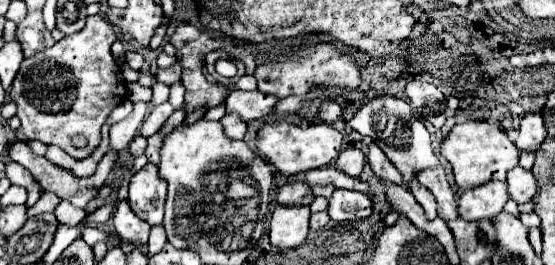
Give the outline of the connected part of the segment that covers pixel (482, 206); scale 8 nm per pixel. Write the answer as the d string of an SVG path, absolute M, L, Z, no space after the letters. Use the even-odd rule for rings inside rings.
M487 181L487 185L479 185L475 189L467 189L459 199L459 213L467 221L491 219L503 211L509 193L503 181Z

